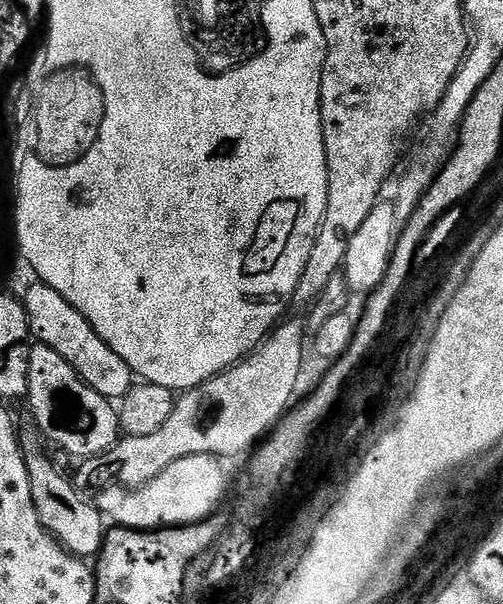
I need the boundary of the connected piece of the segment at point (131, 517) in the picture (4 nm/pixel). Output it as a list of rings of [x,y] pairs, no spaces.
[[[189,455],[185,459],[177,459],[157,479],[145,483],[139,489],[120,489],[112,487],[102,490],[98,494],[97,508],[108,522],[125,529],[137,529],[140,531],[158,531],[168,527],[186,527],[195,525],[198,521],[206,521],[216,512],[215,509],[227,497],[227,473],[223,470],[224,462],[218,457],[209,455]]]

